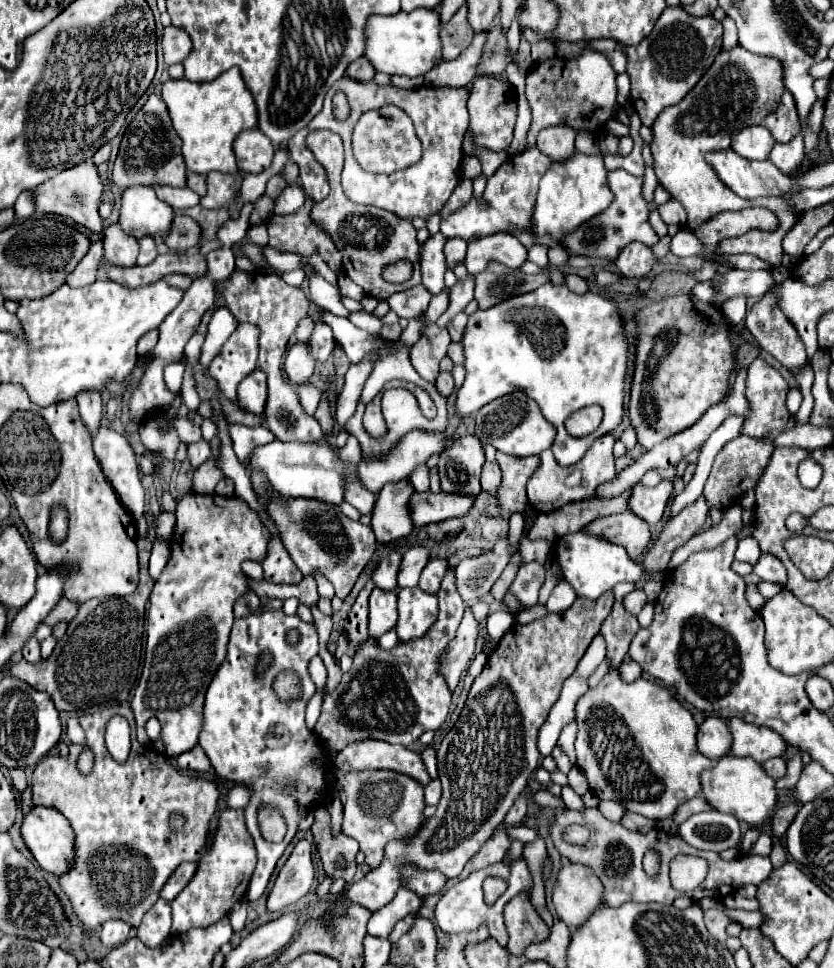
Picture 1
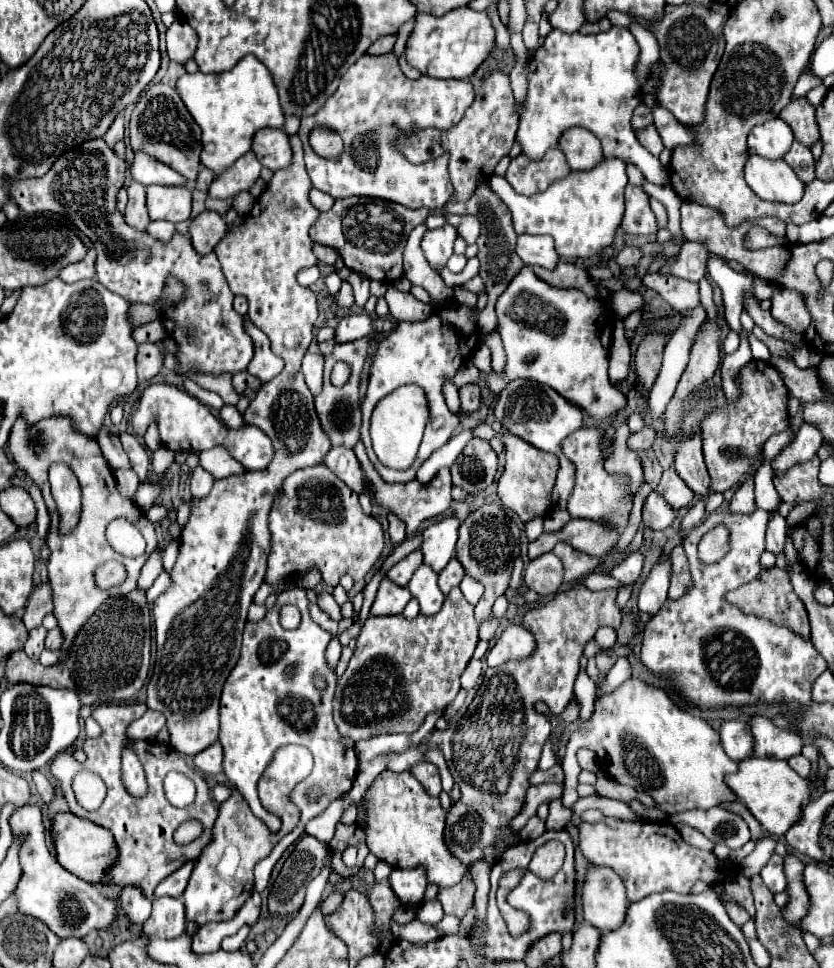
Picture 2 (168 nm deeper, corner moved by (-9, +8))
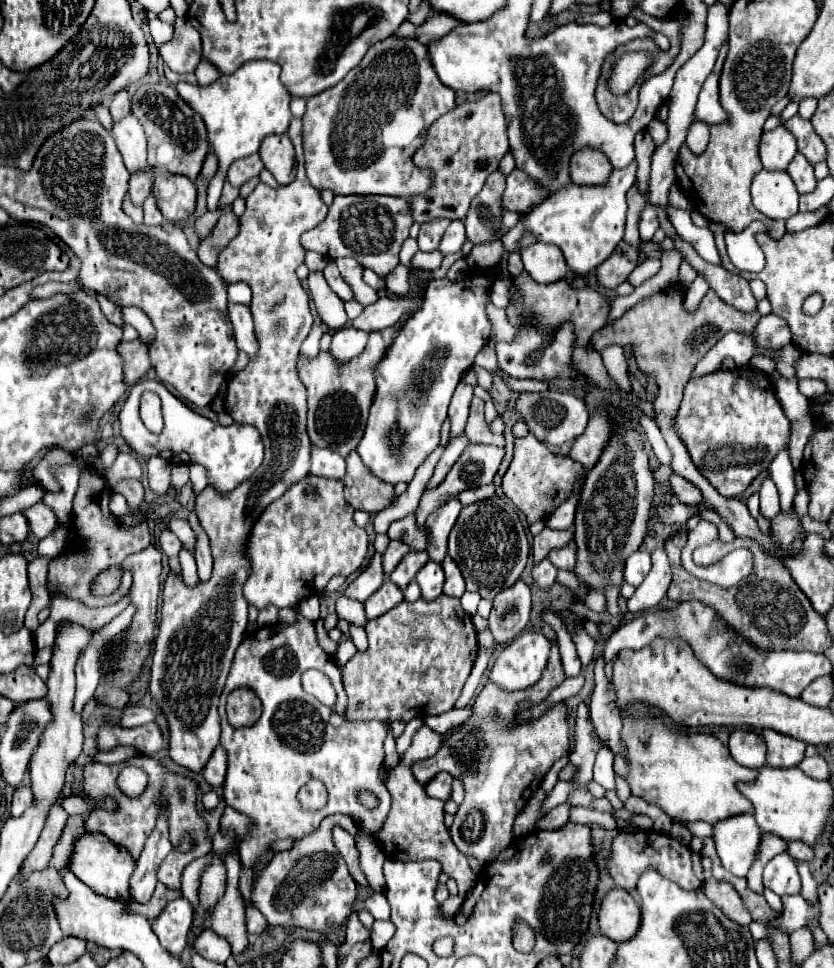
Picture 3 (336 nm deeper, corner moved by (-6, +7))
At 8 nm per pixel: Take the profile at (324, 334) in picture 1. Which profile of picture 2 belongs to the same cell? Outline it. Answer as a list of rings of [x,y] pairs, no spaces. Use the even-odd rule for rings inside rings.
[[[356,313],[356,315],[346,315],[338,327],[336,327],[336,341],[346,343],[346,341],[356,341],[372,333],[372,319],[366,313]]]

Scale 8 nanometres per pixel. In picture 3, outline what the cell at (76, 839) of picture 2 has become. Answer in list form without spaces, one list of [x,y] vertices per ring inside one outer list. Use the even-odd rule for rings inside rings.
[[[87,832],[79,836],[69,856],[69,870],[93,892],[109,898],[129,900],[129,878],[135,870],[135,860],[129,856],[129,852],[123,846],[115,846],[105,834]]]

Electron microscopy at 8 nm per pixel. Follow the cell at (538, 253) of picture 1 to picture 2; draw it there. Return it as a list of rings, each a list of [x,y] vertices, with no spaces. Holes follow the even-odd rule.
[[[604,159],[602,163],[598,163],[594,169],[590,171],[572,171],[568,177],[564,177],[562,181],[554,181],[544,193],[538,195],[518,195],[506,181],[504,177],[490,177],[490,185],[494,189],[494,193],[508,205],[510,213],[512,213],[512,223],[518,235],[552,235],[554,243],[556,243],[556,251],[562,259],[590,259],[600,255],[608,245],[612,245],[616,231],[622,223],[624,217],[624,187],[628,185],[628,177],[626,177],[626,165],[620,159]]]

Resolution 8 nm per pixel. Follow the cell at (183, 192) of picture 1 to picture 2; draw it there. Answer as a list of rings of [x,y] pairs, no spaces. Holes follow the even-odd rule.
[[[134,153],[134,161],[130,165],[130,173],[134,181],[142,185],[158,183],[158,185],[186,185],[186,179],[170,169],[168,165],[162,165],[148,153]]]

